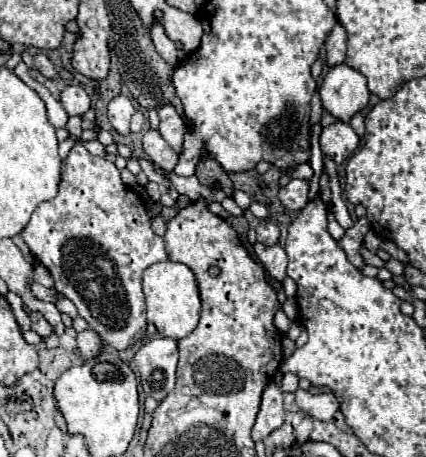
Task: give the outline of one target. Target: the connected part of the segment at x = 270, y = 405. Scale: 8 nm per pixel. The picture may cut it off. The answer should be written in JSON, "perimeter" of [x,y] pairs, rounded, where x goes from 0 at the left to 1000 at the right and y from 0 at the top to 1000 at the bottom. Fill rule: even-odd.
{"perimeter":[[[634,834],[615,860],[615,886],[610,886],[610,904],[601,912],[601,926],[592,934],[592,961],[615,965],[624,952],[634,952],[662,926],[667,926],[662,856],[643,834]]]}

